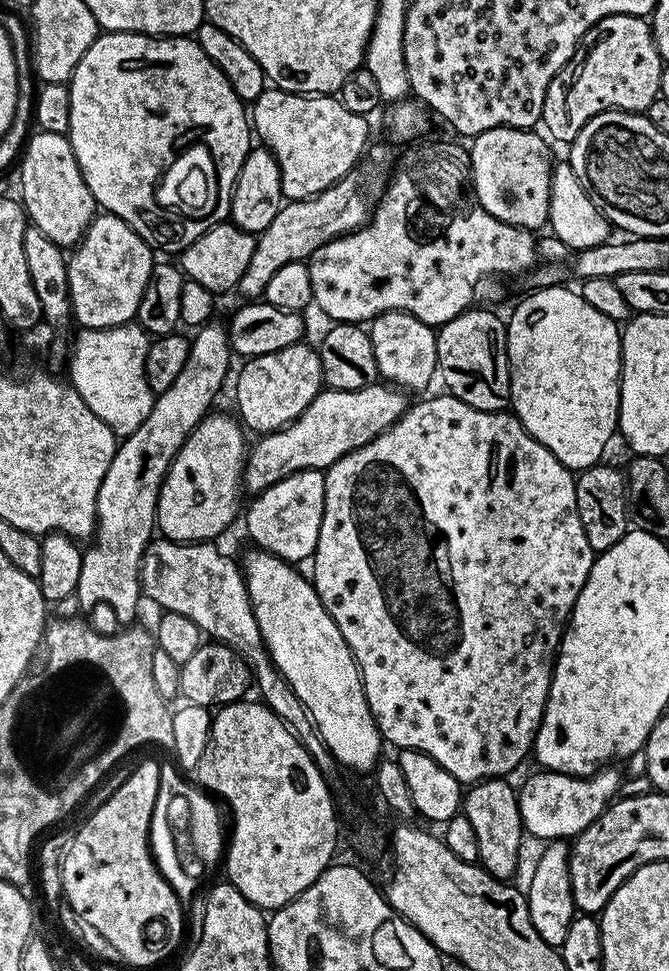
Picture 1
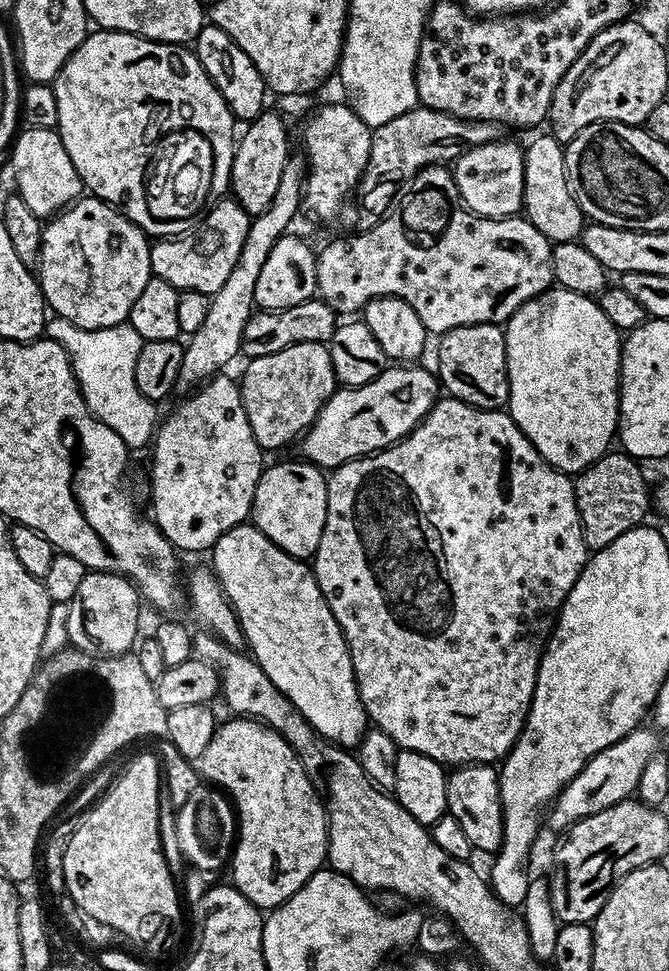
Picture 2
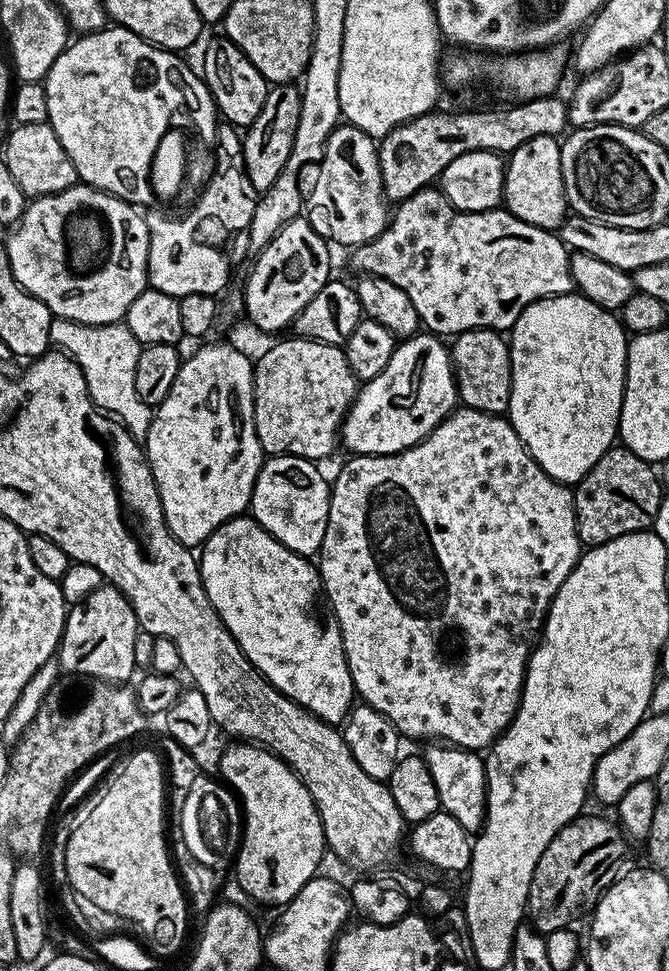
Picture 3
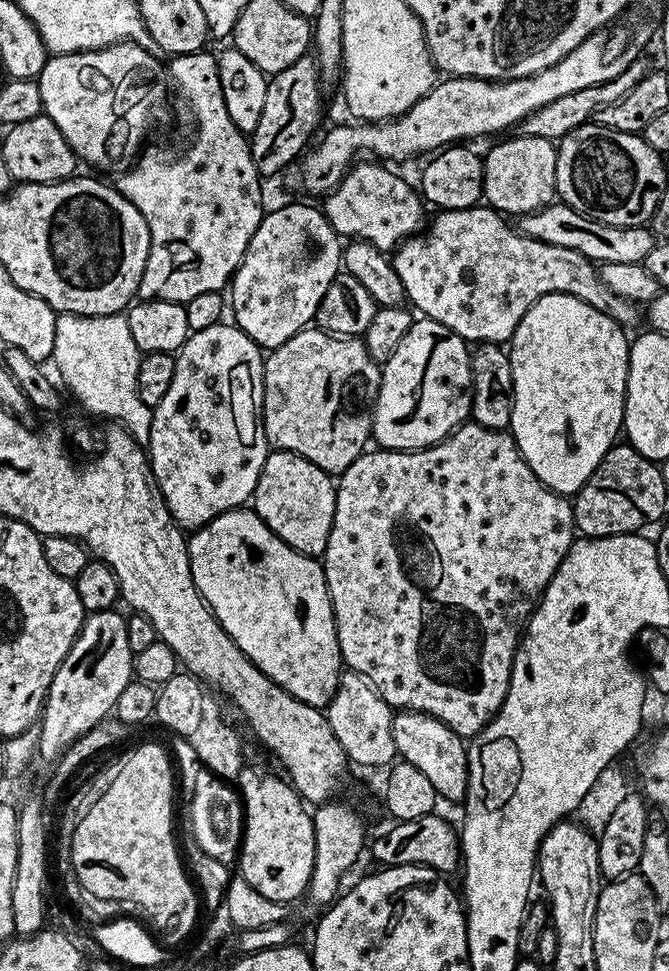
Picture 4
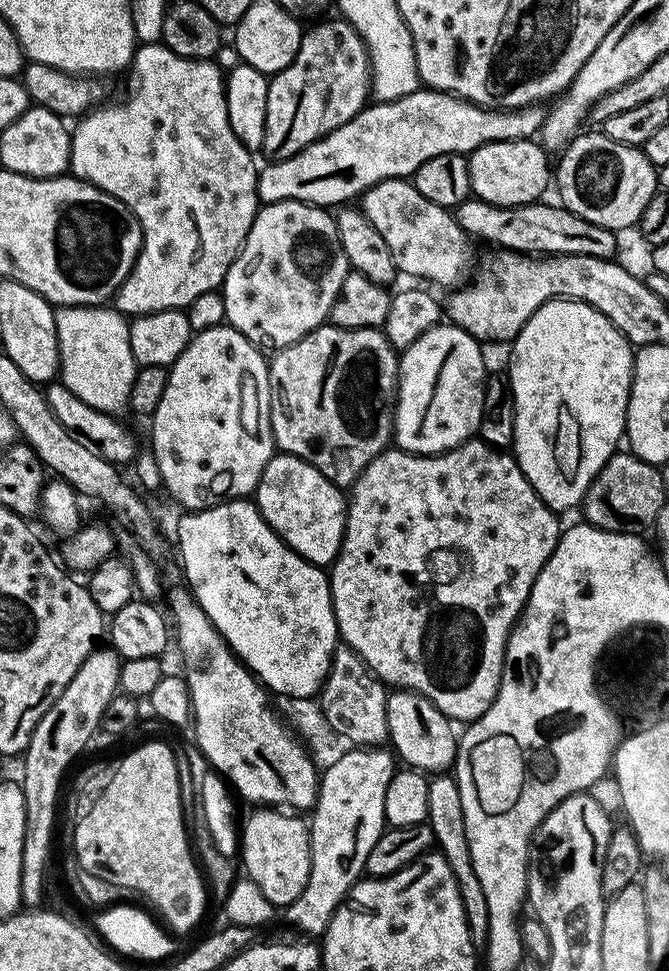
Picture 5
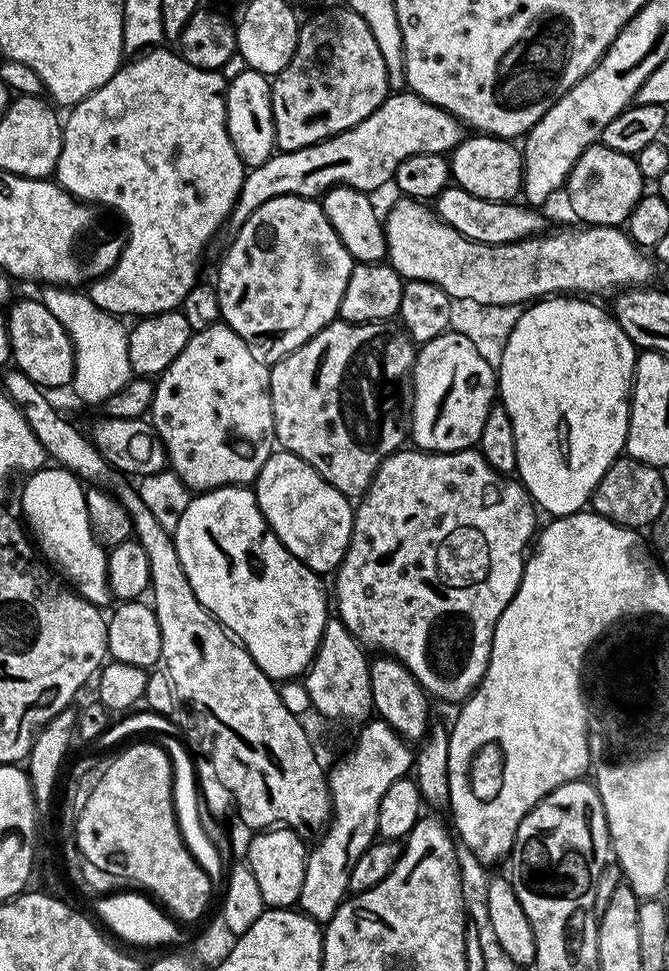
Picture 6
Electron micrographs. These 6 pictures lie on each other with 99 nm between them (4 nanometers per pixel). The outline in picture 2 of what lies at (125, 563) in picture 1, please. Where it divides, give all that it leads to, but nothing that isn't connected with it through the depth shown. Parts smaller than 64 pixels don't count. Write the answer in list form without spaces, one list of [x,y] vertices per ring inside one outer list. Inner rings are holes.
[[[289,155],[286,166],[282,170],[282,182],[278,182],[278,194],[274,194],[274,202],[258,215],[251,217],[246,234],[246,242],[242,242],[242,254],[238,254],[238,262],[234,262],[234,270],[230,270],[230,278],[222,282],[222,286],[210,296],[210,311],[202,326],[187,337],[184,344],[182,370],[178,370],[176,392],[188,394],[201,384],[223,373],[224,368],[237,355],[241,355],[244,347],[244,331],[246,322],[252,317],[256,299],[254,286],[258,286],[258,273],[266,258],[270,258],[270,250],[280,241],[281,236],[289,231],[292,219],[296,216],[300,204],[302,208],[302,193],[306,187],[306,160],[303,155]],[[85,571],[82,583],[78,586],[78,594],[74,594],[74,598],[67,605],[67,643],[79,652],[88,652],[91,656],[123,656],[131,653],[138,640],[136,631],[140,628],[140,604],[142,605],[142,597],[136,591],[136,585],[127,577],[119,576],[117,572]]]

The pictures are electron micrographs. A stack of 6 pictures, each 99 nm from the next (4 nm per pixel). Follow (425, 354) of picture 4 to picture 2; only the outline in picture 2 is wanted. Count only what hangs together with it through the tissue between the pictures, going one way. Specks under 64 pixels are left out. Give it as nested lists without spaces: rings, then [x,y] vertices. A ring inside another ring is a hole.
[[[389,366],[383,374],[374,378],[369,384],[360,388],[347,386],[337,387],[336,393],[322,406],[322,410],[316,415],[308,431],[299,441],[299,455],[310,464],[315,464],[324,470],[340,467],[348,460],[356,460],[359,456],[370,456],[377,452],[383,452],[391,444],[397,444],[403,436],[409,436],[411,432],[422,423],[426,414],[436,404],[438,399],[438,380],[420,366]]]

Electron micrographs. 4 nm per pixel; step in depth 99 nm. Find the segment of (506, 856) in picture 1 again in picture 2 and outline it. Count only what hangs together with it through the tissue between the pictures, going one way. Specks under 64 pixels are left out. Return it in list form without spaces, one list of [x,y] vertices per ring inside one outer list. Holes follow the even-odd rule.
[[[466,764],[448,772],[448,815],[462,826],[477,853],[500,851],[504,840],[504,815],[500,801],[500,773],[490,764]]]

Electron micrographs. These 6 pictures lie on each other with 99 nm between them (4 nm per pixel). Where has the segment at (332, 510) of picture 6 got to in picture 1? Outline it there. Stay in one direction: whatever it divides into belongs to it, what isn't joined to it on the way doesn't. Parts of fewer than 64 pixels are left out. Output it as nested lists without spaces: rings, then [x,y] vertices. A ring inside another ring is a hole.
[[[311,468],[305,472],[295,472],[270,486],[255,497],[248,508],[248,536],[257,549],[274,554],[289,562],[307,561],[316,550],[318,530],[322,526],[324,513],[324,472]]]

